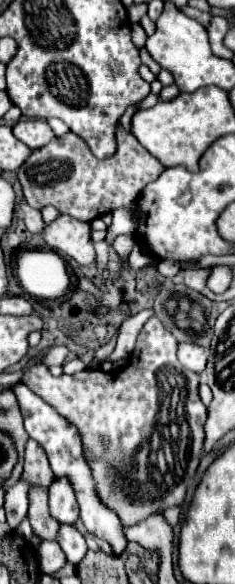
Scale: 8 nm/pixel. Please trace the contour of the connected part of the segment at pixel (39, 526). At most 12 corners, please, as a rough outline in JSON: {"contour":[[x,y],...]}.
{"contour":[[30,491],[27,517],[42,541],[60,525],[48,511],[48,491]]}

